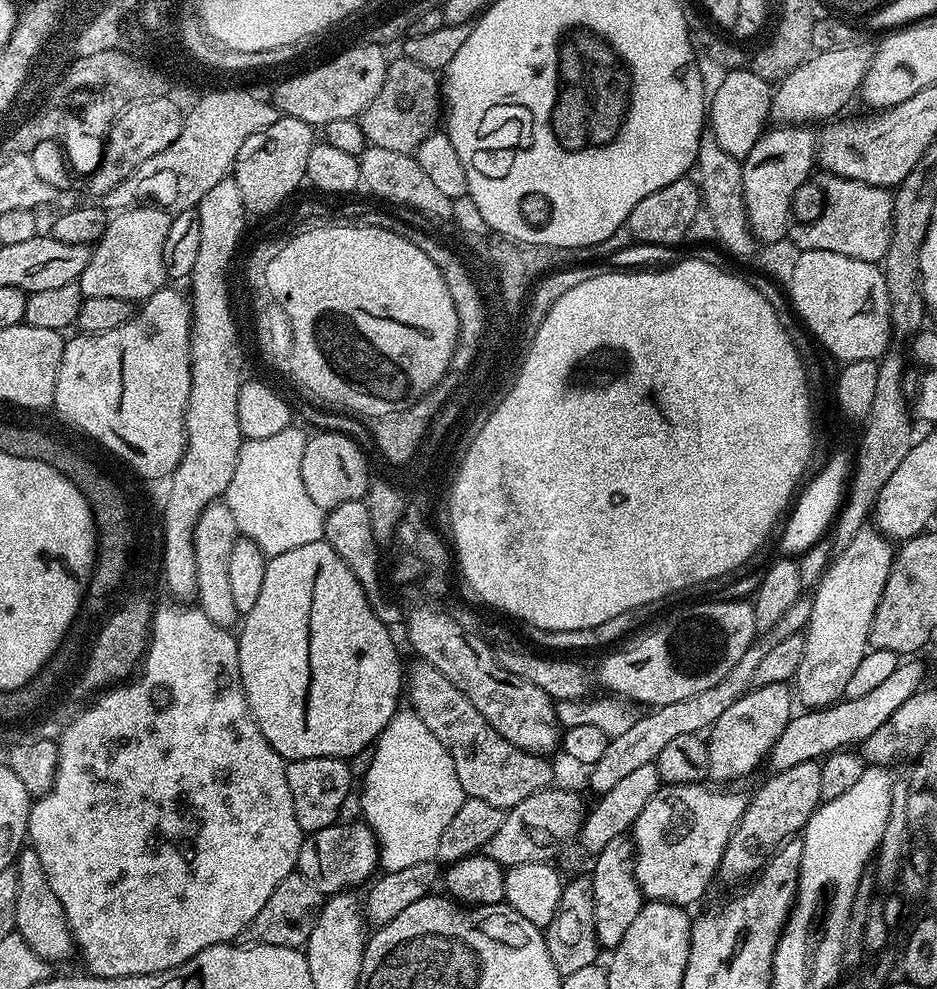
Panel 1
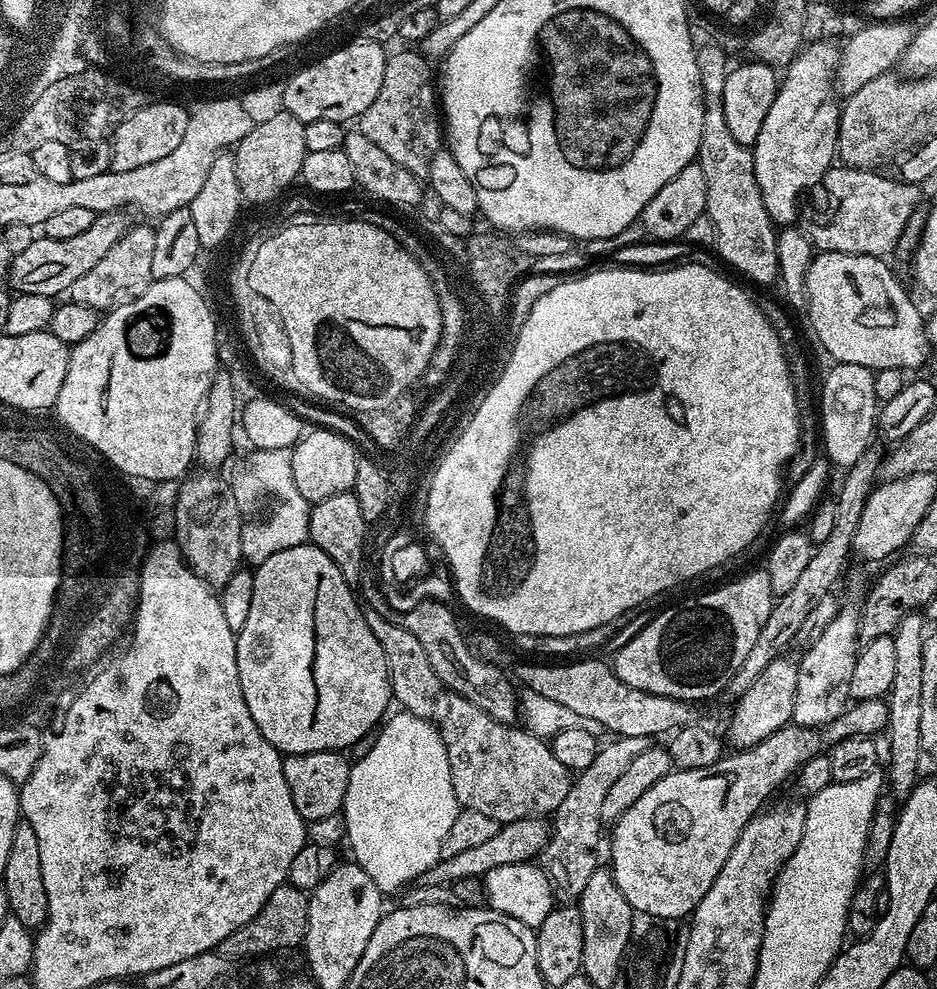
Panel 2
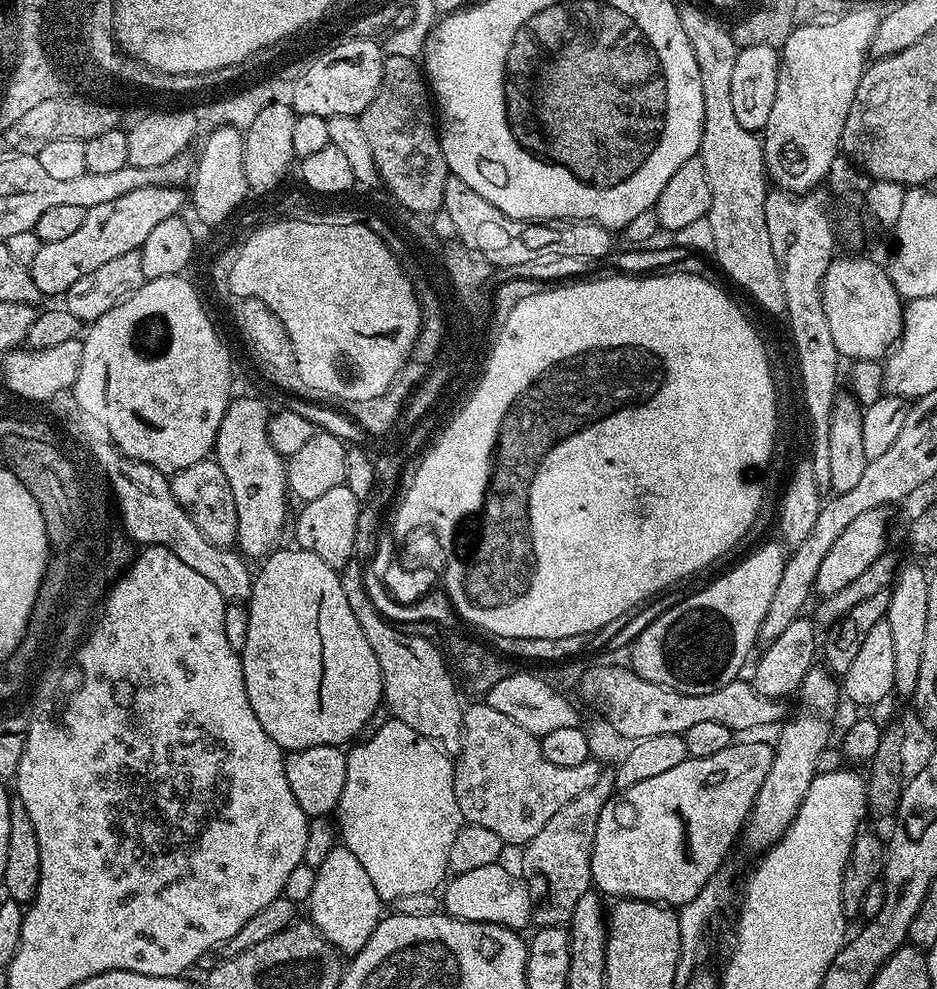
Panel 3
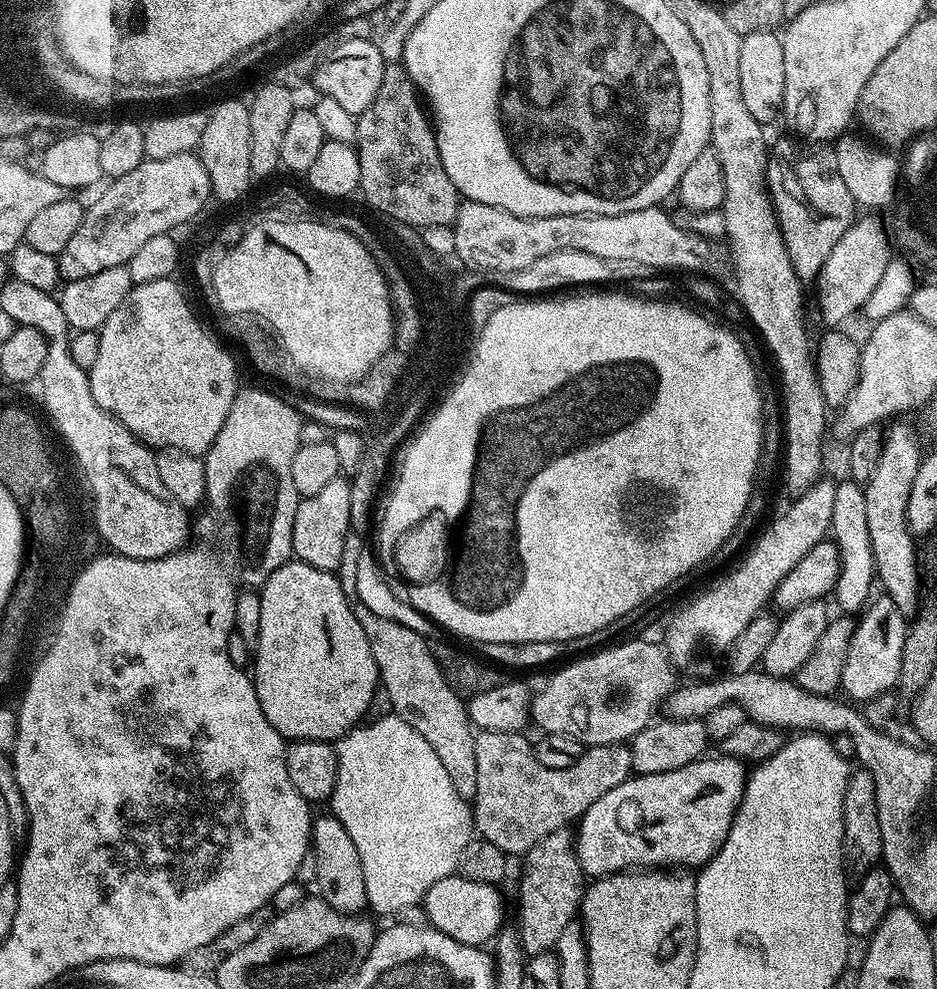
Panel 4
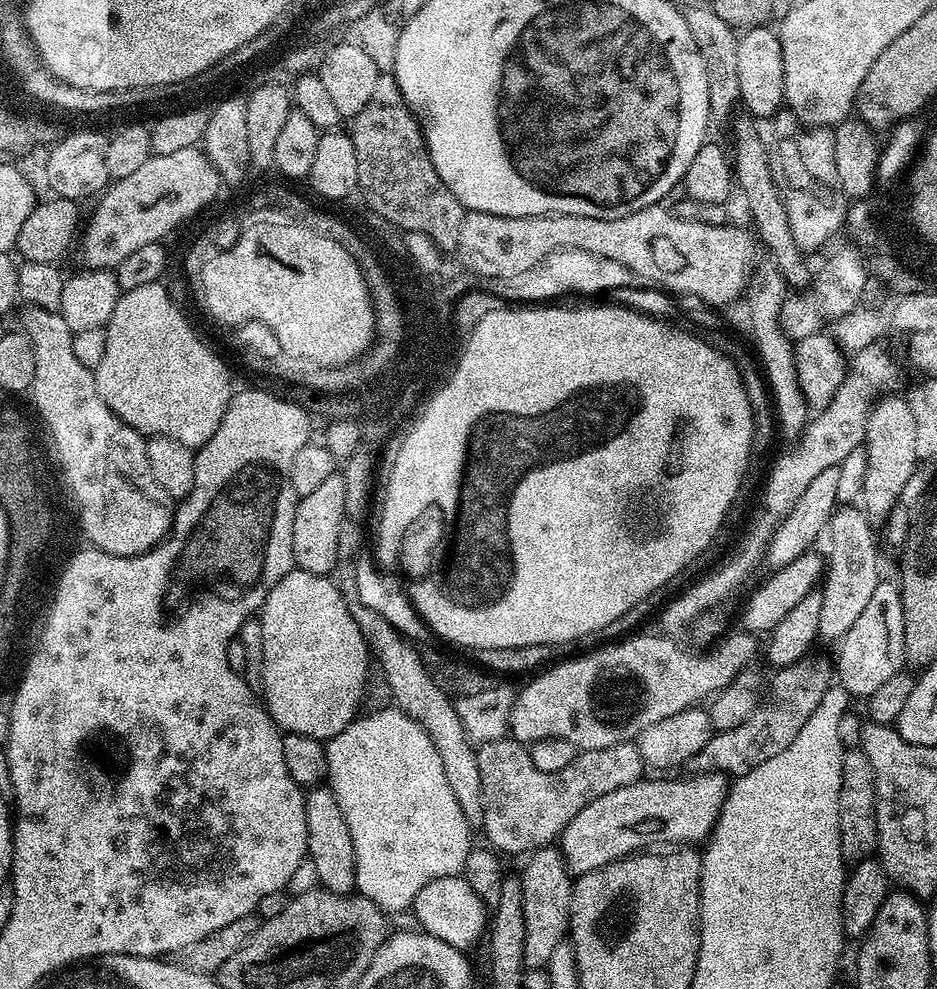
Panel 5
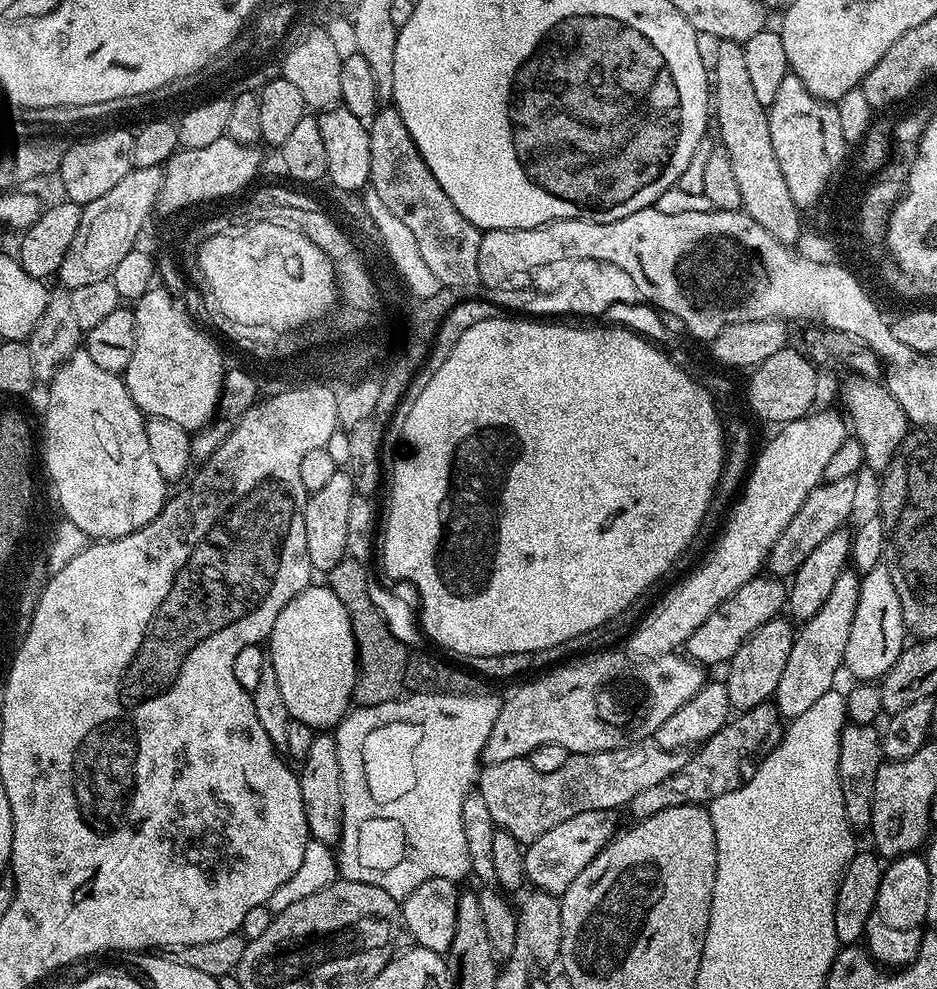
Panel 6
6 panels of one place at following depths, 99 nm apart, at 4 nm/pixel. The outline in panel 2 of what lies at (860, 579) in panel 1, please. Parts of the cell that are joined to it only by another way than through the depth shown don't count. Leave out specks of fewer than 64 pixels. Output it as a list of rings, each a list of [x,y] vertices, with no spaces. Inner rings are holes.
[[[848,606],[841,607],[840,613],[830,622],[830,626],[826,626],[822,638],[818,638],[818,642],[814,642],[803,653],[804,657],[799,657],[796,669],[798,670],[798,690],[794,694],[794,710],[792,711],[791,723],[799,724],[801,728],[818,728],[821,729],[825,724],[839,718],[844,713],[844,709],[850,704],[850,674],[854,674],[854,662],[856,661],[856,654],[858,651],[858,633],[860,631],[860,617],[855,607],[848,608]]]

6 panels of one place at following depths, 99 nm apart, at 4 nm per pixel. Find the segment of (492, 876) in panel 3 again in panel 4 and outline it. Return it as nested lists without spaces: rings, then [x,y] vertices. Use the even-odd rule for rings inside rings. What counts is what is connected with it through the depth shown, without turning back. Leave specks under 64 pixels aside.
[[[453,874],[430,886],[422,901],[422,909],[428,915],[427,923],[440,932],[465,942],[484,942],[480,940],[492,940],[504,928],[504,900],[500,890],[497,885]]]

